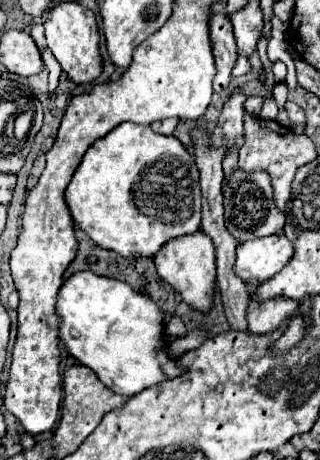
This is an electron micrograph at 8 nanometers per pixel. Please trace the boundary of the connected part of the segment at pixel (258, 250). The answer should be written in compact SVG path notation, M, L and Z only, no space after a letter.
M284 234L248 240L238 246L236 274L248 282L250 278L268 280L278 274L294 256L294 246Z

